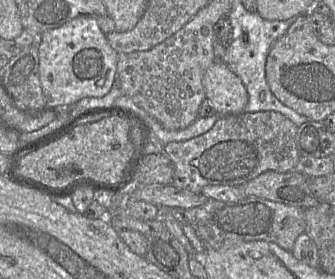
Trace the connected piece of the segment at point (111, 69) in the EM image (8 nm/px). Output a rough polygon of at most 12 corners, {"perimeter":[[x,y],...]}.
{"perimeter":[[76,17],[39,36],[47,108],[106,95],[118,53]]}

